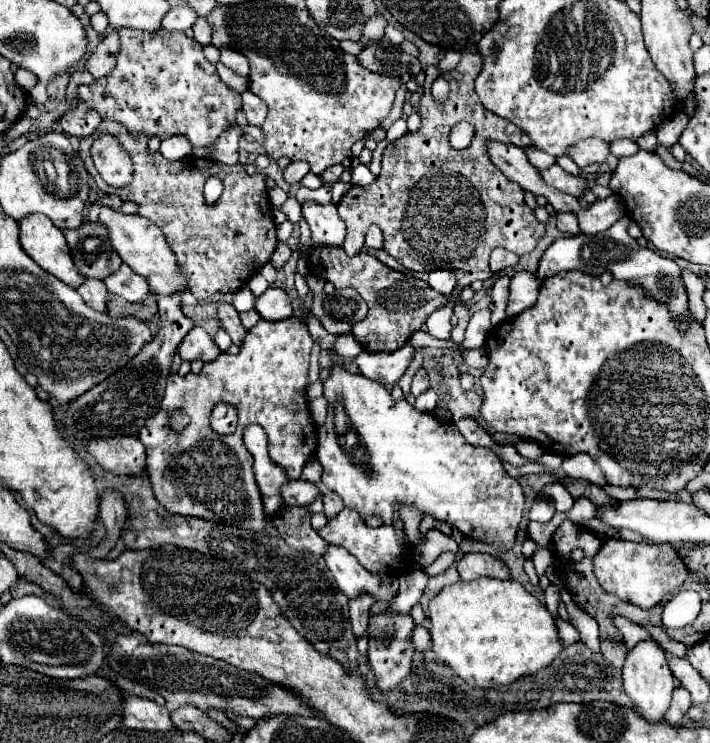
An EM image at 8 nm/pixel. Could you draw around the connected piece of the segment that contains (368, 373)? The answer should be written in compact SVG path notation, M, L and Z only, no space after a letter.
M404 345L402 349L392 351L392 353L366 353L366 351L362 351L356 357L356 363L358 363L364 377L392 385L404 375L412 357L414 357L414 347Z

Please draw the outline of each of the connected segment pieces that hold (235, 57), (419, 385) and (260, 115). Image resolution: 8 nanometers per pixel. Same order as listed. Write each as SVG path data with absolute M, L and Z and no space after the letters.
M230 47L220 49L220 61L232 71L236 71L240 75L248 75L248 59L246 59L246 55L242 55L242 53L238 53L238 51L230 49Z
M418 369L412 379L412 395L418 397L424 391L428 391L428 373L426 373L426 369Z
M244 91L242 93L242 109L246 113L246 119L250 125L262 125L264 119L266 119L266 113L268 113L268 107L266 103L256 97L252 91Z

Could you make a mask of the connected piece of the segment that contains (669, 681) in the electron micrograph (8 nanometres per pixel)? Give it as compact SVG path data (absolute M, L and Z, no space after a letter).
M654 639L636 643L636 647L628 653L624 661L622 677L624 677L624 691L636 703L636 711L642 713L642 717L648 721L662 721L664 713L670 707L670 699L674 691L674 675L668 667L666 653L660 649L660 645Z

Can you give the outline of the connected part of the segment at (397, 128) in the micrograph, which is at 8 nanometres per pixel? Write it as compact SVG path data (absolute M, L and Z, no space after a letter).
M400 118L387 130L386 139L389 142L394 142L400 137L404 136L406 133L408 133L406 120Z

